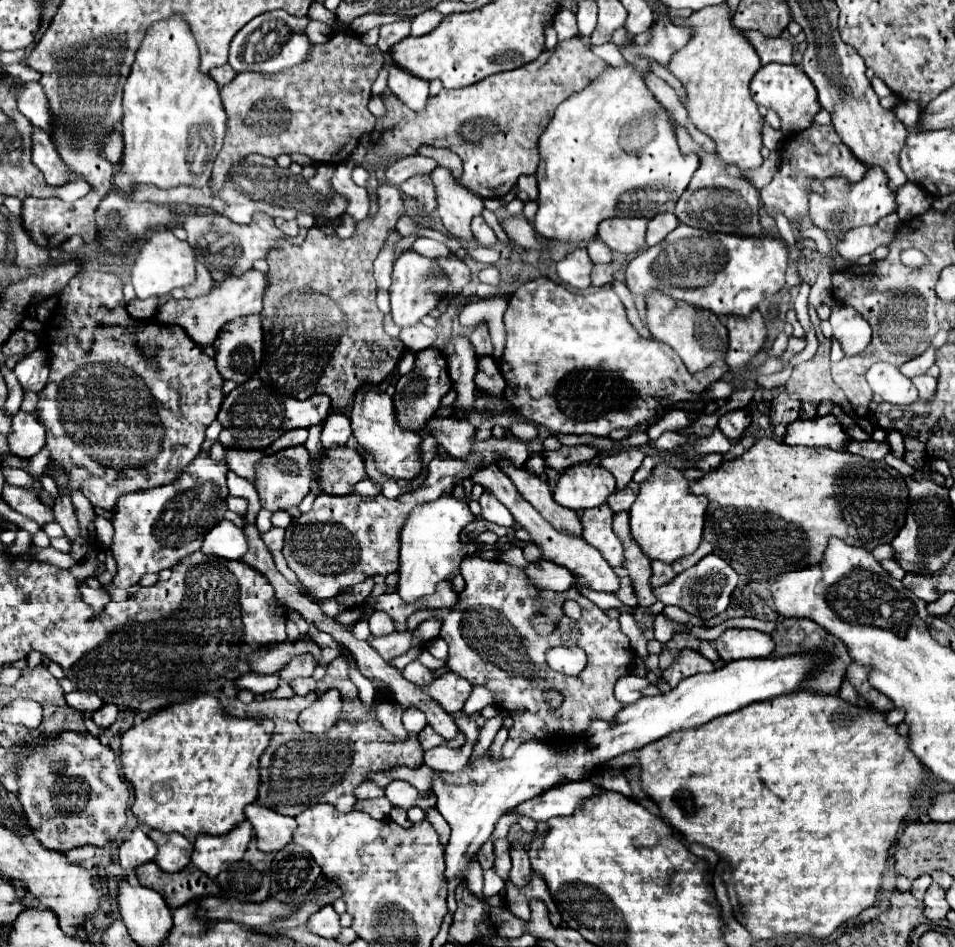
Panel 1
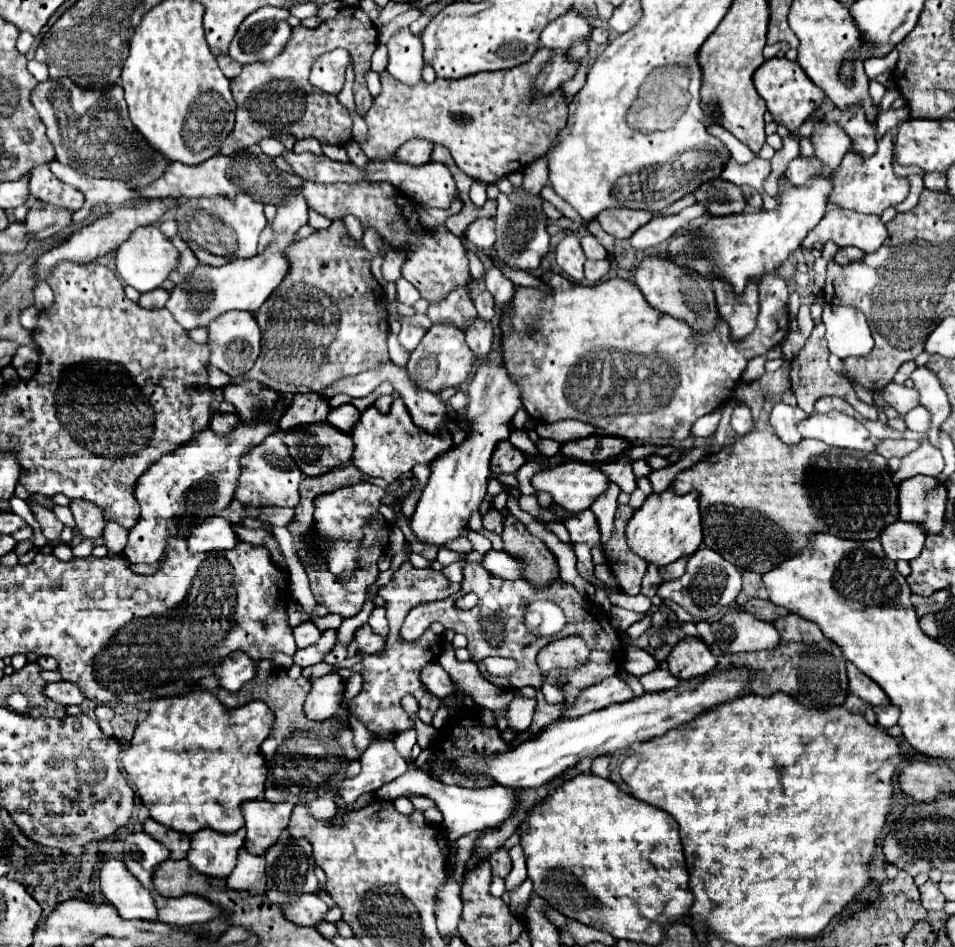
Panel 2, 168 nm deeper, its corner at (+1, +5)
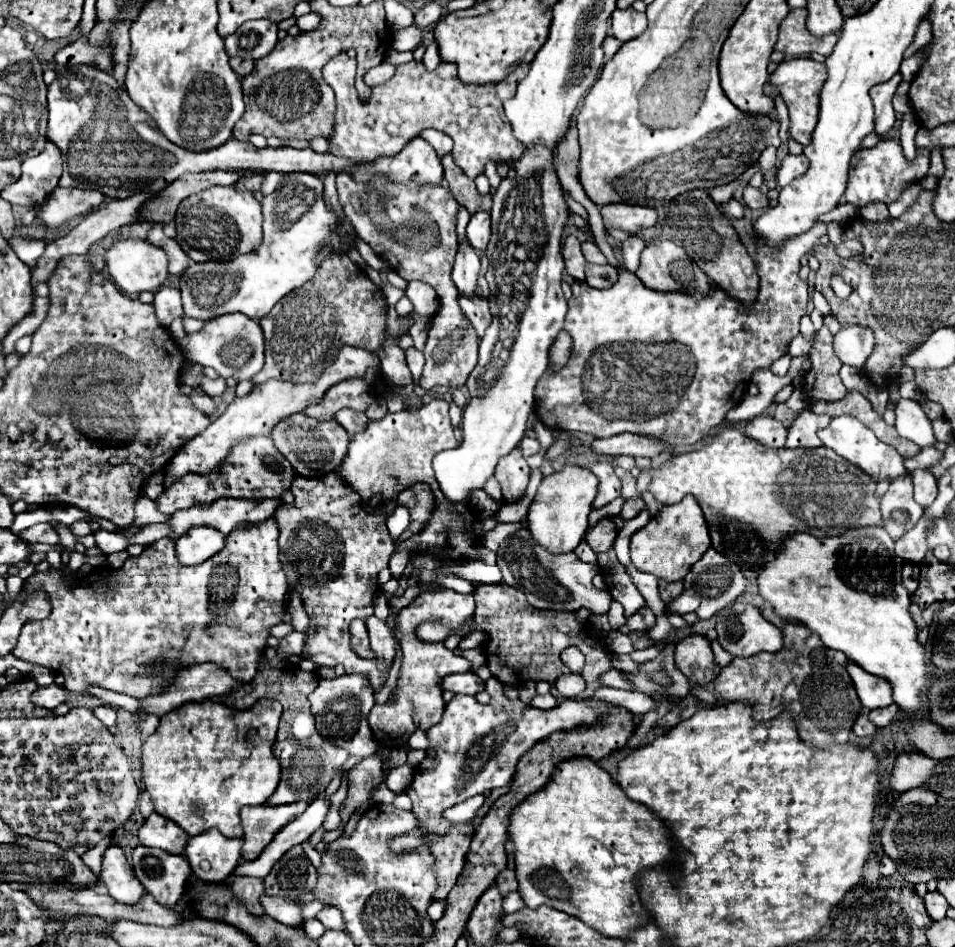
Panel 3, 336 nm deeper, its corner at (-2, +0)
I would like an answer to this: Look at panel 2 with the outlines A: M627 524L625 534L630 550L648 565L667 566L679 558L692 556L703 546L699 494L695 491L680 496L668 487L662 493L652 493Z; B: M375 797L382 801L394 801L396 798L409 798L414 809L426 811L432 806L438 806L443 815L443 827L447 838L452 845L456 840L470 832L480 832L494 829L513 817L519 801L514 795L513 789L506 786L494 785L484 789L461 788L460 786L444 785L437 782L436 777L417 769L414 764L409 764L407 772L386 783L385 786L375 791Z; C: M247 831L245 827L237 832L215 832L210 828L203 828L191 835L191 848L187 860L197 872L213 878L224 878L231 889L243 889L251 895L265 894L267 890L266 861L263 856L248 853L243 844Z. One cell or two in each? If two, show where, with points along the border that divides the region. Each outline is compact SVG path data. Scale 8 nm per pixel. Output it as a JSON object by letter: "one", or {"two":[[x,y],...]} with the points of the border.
{"A":"one","B":{"two":[[405,797],[409,792],[413,792],[420,796],[428,797],[435,804]]},"C":{"two":[[242,846],[238,850],[235,866],[225,879]]}}

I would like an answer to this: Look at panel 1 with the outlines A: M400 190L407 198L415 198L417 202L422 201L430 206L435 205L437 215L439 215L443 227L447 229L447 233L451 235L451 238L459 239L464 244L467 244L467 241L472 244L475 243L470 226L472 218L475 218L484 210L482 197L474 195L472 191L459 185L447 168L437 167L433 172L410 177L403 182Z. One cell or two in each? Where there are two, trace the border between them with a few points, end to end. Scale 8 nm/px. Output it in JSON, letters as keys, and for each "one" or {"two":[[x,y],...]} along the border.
{"A":{"two":[[430,173],[435,191],[435,204]]}}

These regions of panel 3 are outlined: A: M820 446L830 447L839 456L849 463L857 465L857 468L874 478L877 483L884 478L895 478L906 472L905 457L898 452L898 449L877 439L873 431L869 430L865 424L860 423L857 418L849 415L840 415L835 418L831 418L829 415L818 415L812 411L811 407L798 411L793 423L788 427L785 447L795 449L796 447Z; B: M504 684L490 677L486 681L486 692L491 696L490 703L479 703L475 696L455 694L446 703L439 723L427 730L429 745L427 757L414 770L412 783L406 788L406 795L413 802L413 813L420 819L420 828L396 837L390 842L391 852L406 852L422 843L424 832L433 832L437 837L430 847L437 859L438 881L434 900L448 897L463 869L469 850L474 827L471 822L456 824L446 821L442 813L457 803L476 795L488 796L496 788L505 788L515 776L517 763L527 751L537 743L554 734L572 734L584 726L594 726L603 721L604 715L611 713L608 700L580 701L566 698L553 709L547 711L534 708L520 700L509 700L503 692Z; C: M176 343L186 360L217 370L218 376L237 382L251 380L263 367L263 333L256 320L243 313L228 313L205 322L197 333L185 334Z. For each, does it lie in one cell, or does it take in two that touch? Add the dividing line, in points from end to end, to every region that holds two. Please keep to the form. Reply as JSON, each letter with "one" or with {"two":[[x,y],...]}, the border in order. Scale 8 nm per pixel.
{"A":{"two":[[832,418],[826,426],[816,433],[822,445]]},"B":"one","C":"one"}

